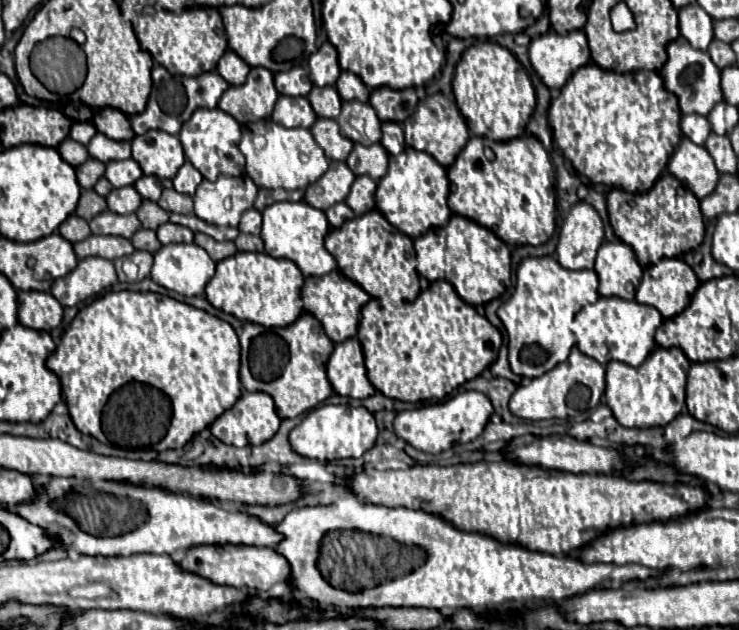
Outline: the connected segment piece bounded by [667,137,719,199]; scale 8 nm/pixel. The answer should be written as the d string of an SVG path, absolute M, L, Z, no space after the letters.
M687 137L681 139L681 145L669 159L667 169L699 199L713 193L719 181L719 173L707 149L701 145L695 145Z

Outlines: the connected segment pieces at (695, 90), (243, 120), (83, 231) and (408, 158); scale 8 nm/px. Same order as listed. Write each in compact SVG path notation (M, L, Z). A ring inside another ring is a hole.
M677 37L677 41L673 41L673 45L669 45L667 49L669 59L661 69L661 77L665 81L665 87L677 95L679 99L679 107L681 111L687 113L697 113L697 115L709 115L709 111L723 101L723 93L719 87L719 77L721 71L717 69L717 65L711 61L707 51L699 51L693 49L689 45L689 41L685 41L685 37Z
M253 67L243 85L233 85L223 93L219 109L235 117L237 123L247 125L269 117L277 97L279 93L273 89L273 73Z
M71 215L67 217L61 227L59 227L59 235L65 237L69 243L77 243L77 241L83 241L91 235L91 229L89 229L89 223L77 215Z
M405 149L401 157L389 157L389 169L381 181L377 181L377 209L385 215L385 219L397 227L407 237L415 239L429 229L445 225L449 221L451 211L447 207L449 195L449 179L443 165L433 161L429 153L421 153L417 149Z

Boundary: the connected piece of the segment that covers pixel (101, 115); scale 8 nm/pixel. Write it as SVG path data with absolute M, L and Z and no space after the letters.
M111 107L97 111L93 117L93 125L97 127L99 133L103 133L115 141L131 141L135 137L129 117L117 109L111 109Z

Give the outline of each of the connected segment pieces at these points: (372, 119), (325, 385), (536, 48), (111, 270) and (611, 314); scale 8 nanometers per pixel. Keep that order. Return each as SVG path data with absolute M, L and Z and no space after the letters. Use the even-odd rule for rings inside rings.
M345 101L337 123L341 127L341 135L351 141L372 145L381 140L381 121L369 103L361 105L359 101Z
M303 313L293 325L283 329L265 329L255 323L245 323L241 333L241 383L247 391L271 395L279 417L293 419L317 407L333 393L325 375L333 347L333 341L311 313Z
M547 31L531 41L529 59L549 89L561 89L579 67L589 63L587 37L583 31L571 31L567 35Z
M87 257L79 261L79 265L71 273L57 279L51 287L51 293L53 297L57 297L57 301L61 301L61 305L73 307L111 287L115 281L117 273L113 261L101 257Z
M599 297L595 303L585 305L573 321L573 333L577 347L587 357L607 365L609 361L621 361L631 367L639 367L645 357L655 349L655 331L663 323L661 313L651 305L637 301L625 301L621 297Z

